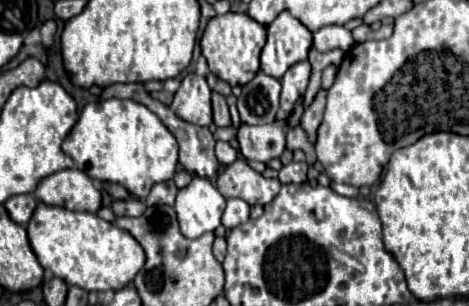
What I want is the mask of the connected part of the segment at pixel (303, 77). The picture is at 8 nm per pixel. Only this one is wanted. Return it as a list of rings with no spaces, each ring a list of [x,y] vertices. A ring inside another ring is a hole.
[[[309,61],[295,63],[283,77],[281,77],[281,113],[277,113],[277,119],[287,121],[291,115],[297,99],[305,93],[307,83],[311,77],[311,65]]]

